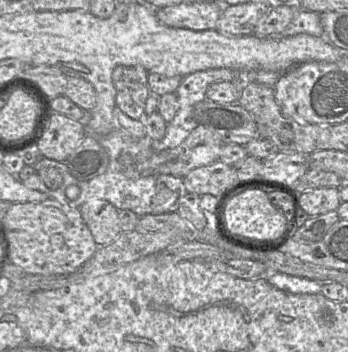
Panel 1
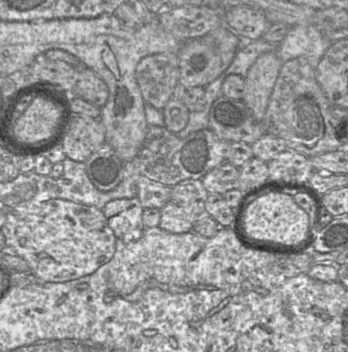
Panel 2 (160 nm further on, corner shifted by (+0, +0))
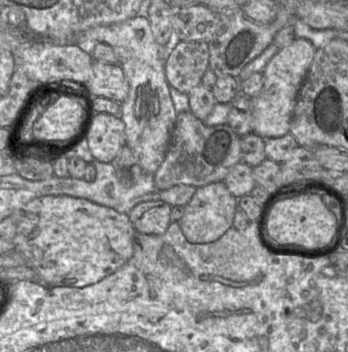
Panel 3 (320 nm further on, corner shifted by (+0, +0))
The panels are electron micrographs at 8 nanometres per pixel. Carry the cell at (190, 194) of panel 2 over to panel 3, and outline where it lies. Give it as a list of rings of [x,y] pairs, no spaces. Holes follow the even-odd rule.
[[[222,182],[197,187],[177,221],[191,243],[212,243],[233,227],[237,198]]]

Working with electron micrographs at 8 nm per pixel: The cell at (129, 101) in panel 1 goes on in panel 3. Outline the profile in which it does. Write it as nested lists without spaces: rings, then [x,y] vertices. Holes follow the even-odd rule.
[[[180,41],[163,65],[169,87],[188,93],[203,85],[202,78],[209,65],[209,42]]]

